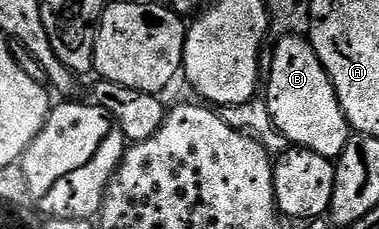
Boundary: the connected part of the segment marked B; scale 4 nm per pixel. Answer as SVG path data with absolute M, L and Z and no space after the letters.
M304 35L283 36L276 43L273 61L267 64L267 103L273 127L290 140L290 145L306 148L320 156L340 156L351 138L351 129L339 106L335 86L319 62L313 45Z

